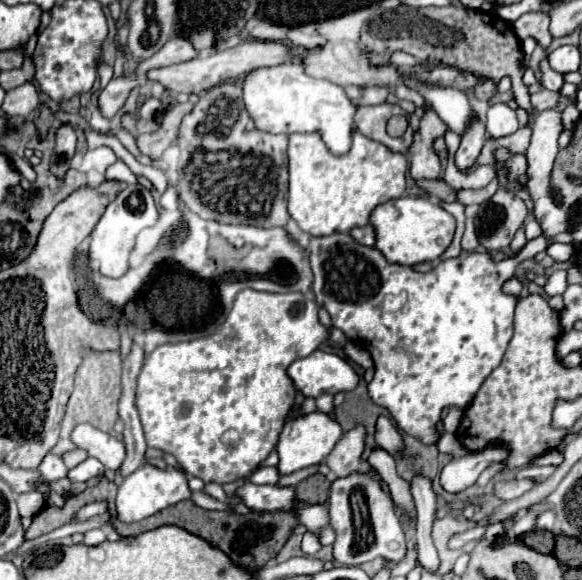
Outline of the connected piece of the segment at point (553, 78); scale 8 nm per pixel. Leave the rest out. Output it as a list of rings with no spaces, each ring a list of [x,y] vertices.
[[[547,60],[541,62],[541,72],[543,72],[543,88],[547,88],[547,90],[555,90],[555,92],[561,92],[565,80],[563,80],[561,74],[557,74],[557,72],[549,66]]]

